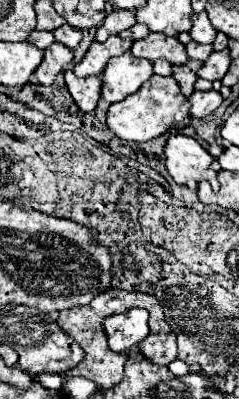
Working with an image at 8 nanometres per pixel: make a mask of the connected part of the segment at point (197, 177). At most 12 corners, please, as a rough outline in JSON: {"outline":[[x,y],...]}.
{"outline":[[169,131],[165,165],[175,183],[217,191],[213,157],[199,141]]}

